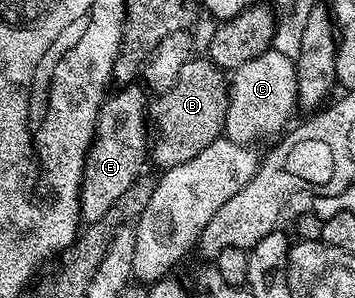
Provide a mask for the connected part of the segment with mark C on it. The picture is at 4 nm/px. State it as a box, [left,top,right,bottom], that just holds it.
[224,48,298,146]

